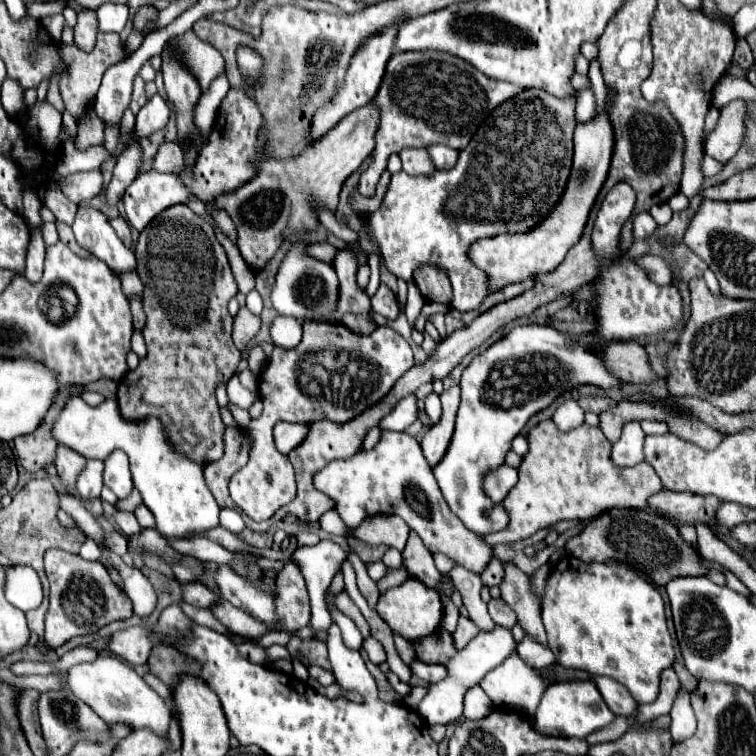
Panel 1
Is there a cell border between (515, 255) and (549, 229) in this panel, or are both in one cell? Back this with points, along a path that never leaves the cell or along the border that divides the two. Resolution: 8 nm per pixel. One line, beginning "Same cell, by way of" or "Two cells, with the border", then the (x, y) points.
Same cell, by way of (533, 244)

